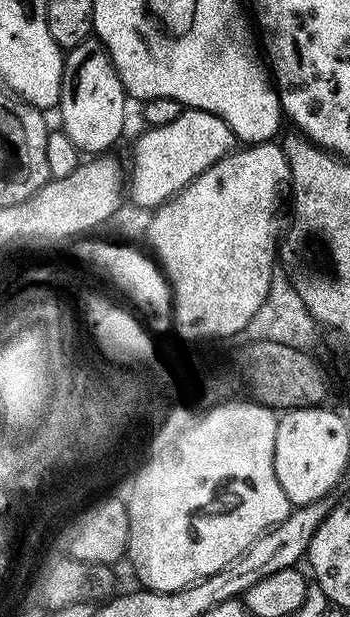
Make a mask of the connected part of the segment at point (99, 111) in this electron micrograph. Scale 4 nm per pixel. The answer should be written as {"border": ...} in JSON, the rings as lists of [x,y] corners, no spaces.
{"border":[[[88,38],[77,47],[68,49],[64,57],[62,94],[59,96],[57,113],[61,116],[61,130],[69,135],[82,153],[97,156],[111,150],[110,147],[123,132],[127,103],[129,97],[111,56],[98,39]]]}

